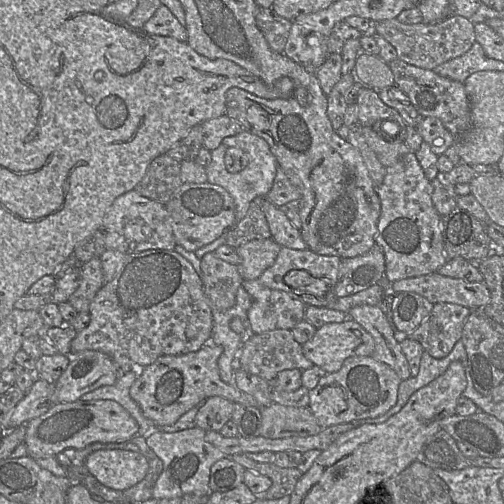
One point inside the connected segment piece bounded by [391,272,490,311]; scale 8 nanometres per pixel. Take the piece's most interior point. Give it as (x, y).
(436, 288)

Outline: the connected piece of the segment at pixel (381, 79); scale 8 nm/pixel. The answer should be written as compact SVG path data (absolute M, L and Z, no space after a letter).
M360 52L354 66L354 76L365 87L376 91L395 85L389 65L378 55Z

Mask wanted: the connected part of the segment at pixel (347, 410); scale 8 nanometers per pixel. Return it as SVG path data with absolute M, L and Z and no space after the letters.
M371 356L349 357L338 371L327 373L309 391L308 407L322 428L375 418L396 404L401 381L390 366Z

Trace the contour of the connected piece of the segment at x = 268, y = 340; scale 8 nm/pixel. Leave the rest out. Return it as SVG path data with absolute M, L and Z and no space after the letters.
M275 329L261 334L249 334L237 357L236 366L250 374L256 375L272 383L284 370L307 370L313 366L303 353L302 345L293 337L289 329Z

